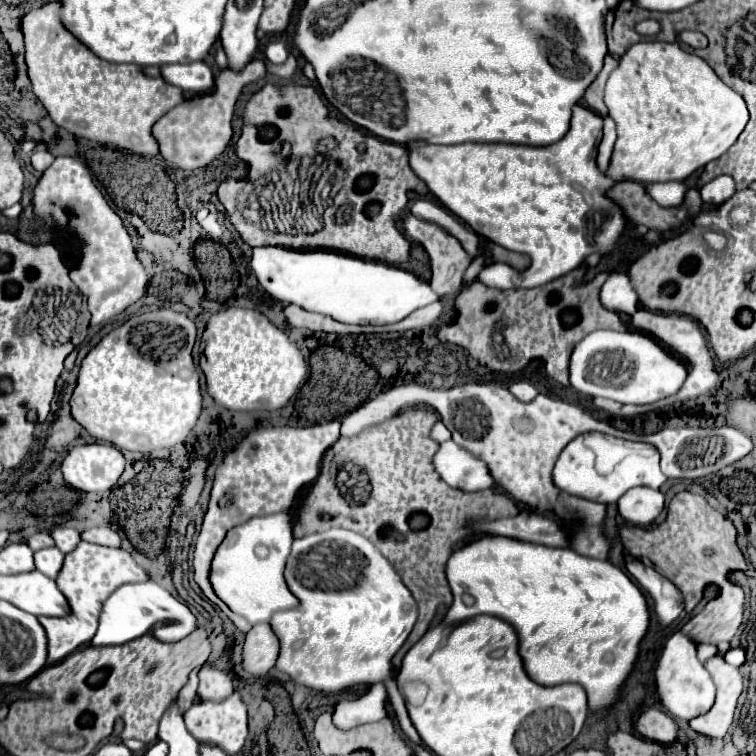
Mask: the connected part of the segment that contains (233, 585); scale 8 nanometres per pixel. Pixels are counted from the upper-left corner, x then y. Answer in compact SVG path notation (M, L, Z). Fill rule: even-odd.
M291 509L275 515L253 517L247 523L233 527L217 547L215 559L211 561L209 579L215 595L235 615L245 617L251 625L269 621L275 611L297 607L297 599L287 589L287 583L283 579L291 541Z

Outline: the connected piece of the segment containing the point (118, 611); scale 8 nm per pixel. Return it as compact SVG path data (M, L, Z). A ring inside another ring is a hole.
M155 581L145 583L131 583L119 587L103 605L103 611L99 615L99 629L93 637L93 645L121 645L131 639L137 639L151 631L157 623L195 623L193 613L177 601L167 589L157 585Z

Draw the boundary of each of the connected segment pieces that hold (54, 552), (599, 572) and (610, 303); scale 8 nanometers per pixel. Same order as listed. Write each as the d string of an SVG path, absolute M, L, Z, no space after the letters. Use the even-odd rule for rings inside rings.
M45 547L43 551L35 551L33 559L35 559L35 569L41 571L43 575L55 579L61 565L63 565L63 553L57 547Z
M487 535L455 549L447 561L445 573L453 593L453 605L445 617L447 625L461 623L481 613L495 615L511 623L519 637L519 655L525 671L535 683L579 683L587 691L591 711L597 715L609 713L619 697L621 685L637 661L639 643L649 629L647 601L637 585L619 567L609 561L577 555L573 549L557 549Z
M611 271L599 294L601 305L619 315L633 315L639 311L639 297L623 271Z

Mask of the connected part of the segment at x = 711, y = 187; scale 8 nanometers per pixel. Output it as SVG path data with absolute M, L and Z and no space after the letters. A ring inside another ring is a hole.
M727 175L717 177L713 181L709 181L703 189L700 190L700 195L704 203L711 205L721 205L723 201L727 201L731 195L735 193L735 181Z

